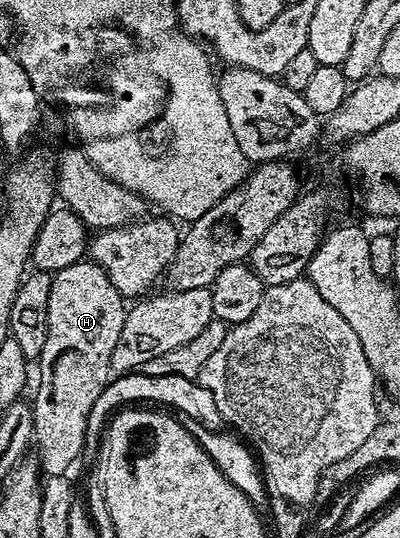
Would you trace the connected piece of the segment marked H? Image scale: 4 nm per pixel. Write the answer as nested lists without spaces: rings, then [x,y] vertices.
[[[83,259],[72,266],[63,267],[52,273],[52,282],[50,283],[50,303],[46,303],[46,344],[42,346],[42,355],[38,359],[40,365],[40,390],[36,393],[36,398],[31,398],[32,406],[32,431],[34,434],[34,453],[40,456],[38,465],[48,477],[63,477],[69,471],[68,468],[72,464],[81,460],[83,451],[83,440],[86,439],[87,417],[90,415],[91,407],[97,402],[98,397],[102,395],[107,388],[112,372],[112,356],[114,355],[114,347],[118,347],[118,335],[122,335],[122,323],[126,312],[126,299],[118,291],[118,287],[114,287],[114,283],[110,283],[110,275],[106,275],[106,271],[102,271],[102,267],[98,267],[90,259]]]

